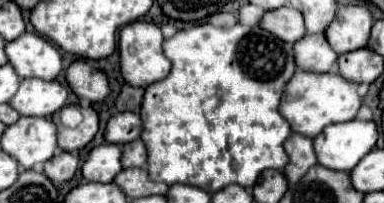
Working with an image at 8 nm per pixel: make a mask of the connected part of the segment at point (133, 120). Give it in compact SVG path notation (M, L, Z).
M121 112L111 116L105 130L105 140L111 144L127 144L141 136L143 122L141 116L135 112Z

